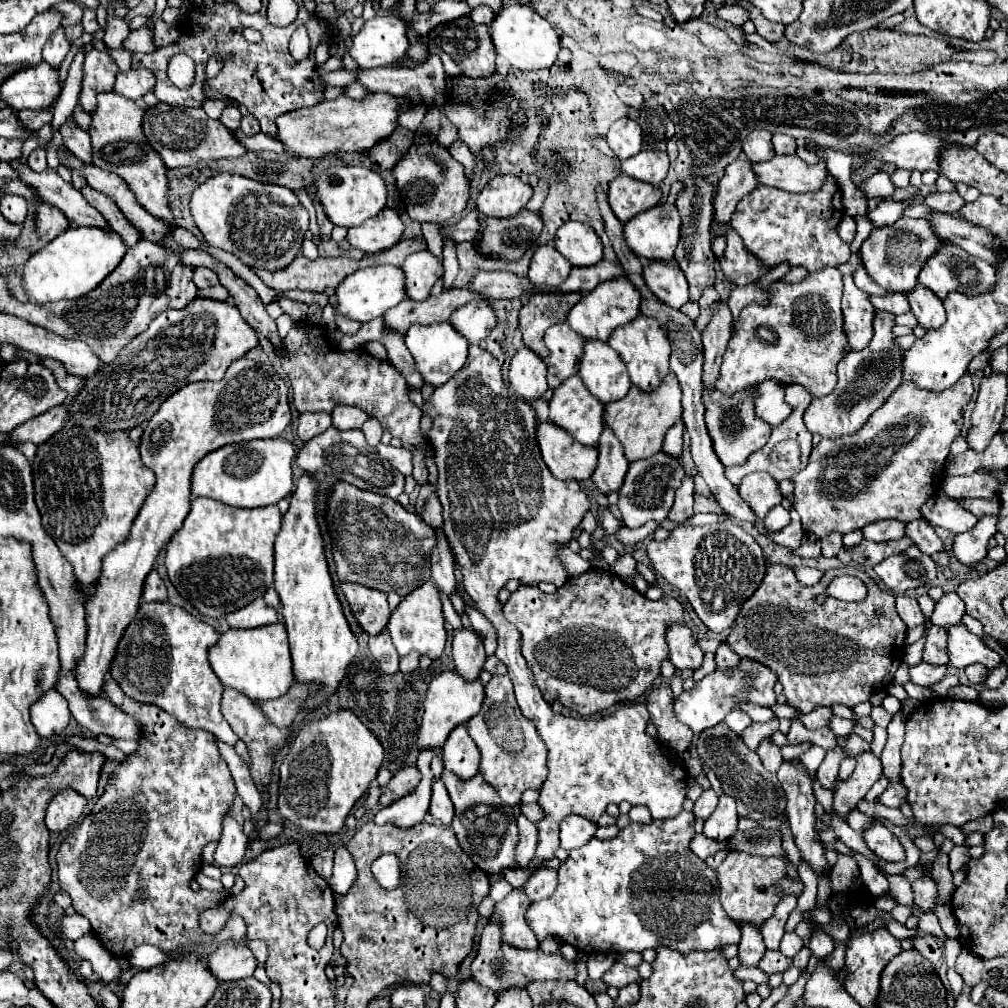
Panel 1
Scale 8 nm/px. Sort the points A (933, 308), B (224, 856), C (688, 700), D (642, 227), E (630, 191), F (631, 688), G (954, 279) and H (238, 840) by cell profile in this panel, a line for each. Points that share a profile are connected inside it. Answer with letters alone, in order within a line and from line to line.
A
B H
C
D
E
F
G

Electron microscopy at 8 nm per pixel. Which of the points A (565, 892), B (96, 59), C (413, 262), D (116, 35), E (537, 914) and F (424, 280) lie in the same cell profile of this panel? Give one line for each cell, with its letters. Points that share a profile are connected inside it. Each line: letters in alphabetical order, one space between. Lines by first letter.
A E
B
C F
D

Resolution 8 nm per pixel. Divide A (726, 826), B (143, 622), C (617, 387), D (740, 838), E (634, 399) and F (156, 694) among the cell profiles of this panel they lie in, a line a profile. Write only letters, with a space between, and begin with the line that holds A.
A
B F
C
D
E

